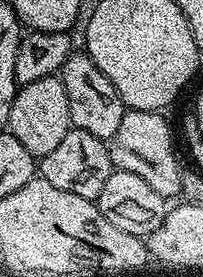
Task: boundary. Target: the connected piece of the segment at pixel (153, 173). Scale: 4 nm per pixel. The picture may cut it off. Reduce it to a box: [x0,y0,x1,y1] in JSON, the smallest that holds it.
[108,109,184,200]

